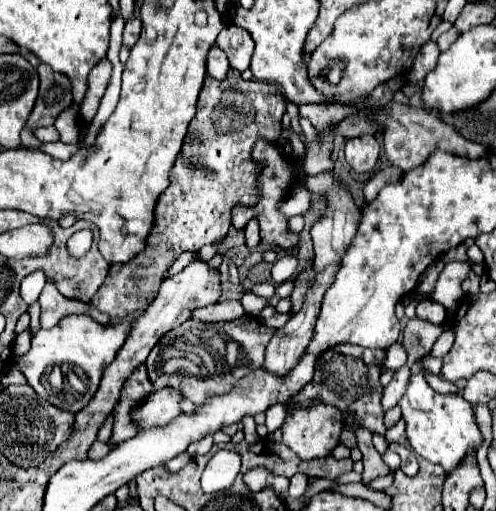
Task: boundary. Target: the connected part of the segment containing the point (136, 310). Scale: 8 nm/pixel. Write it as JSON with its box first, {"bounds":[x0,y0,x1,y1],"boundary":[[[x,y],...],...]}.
{"bounds":[92,68,286,322],"boundary":[[[234,68],[228,70],[226,80],[206,76],[198,98],[198,112],[188,126],[186,144],[172,168],[172,182],[156,204],[154,230],[146,242],[146,250],[128,264],[110,266],[106,280],[92,298],[92,306],[108,314],[114,322],[134,320],[154,300],[168,268],[182,252],[196,252],[204,244],[226,238],[232,206],[256,206],[260,198],[258,174],[262,166],[250,154],[258,138],[278,142],[284,112],[286,100],[282,92],[268,82],[246,82]]]}

